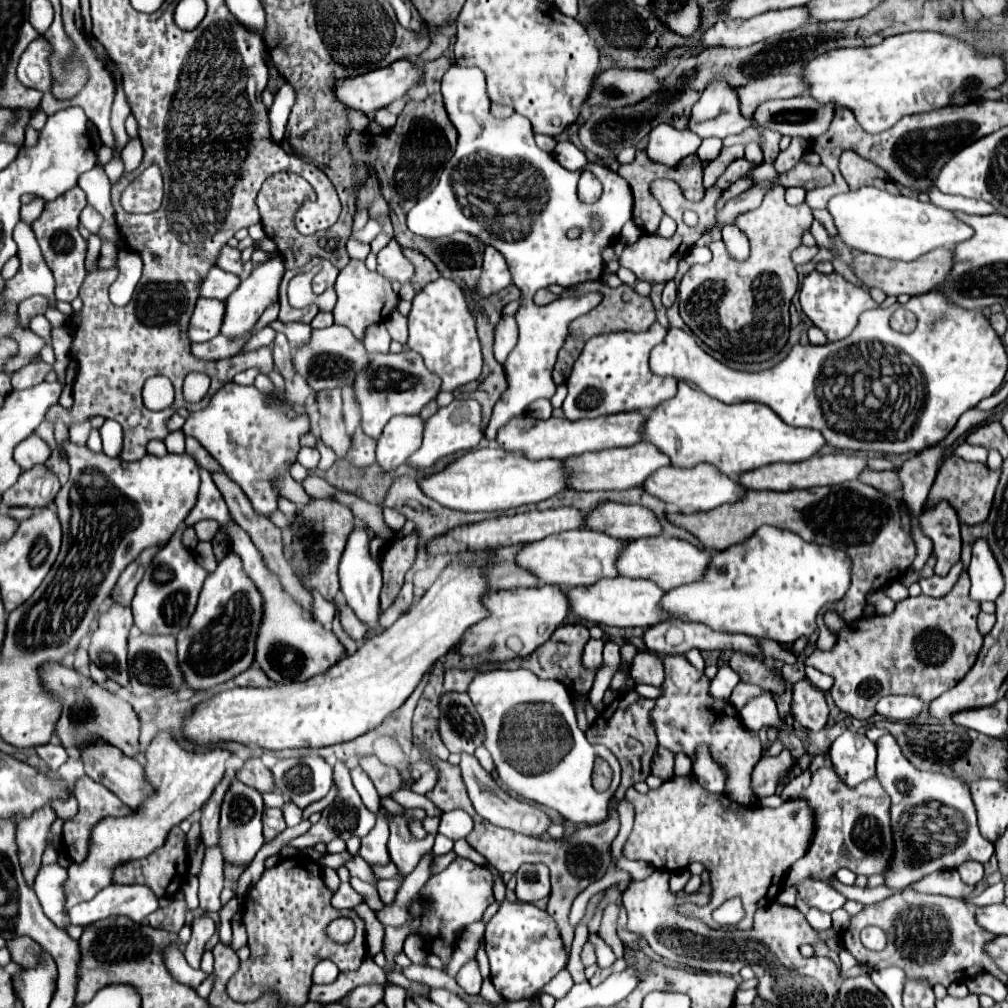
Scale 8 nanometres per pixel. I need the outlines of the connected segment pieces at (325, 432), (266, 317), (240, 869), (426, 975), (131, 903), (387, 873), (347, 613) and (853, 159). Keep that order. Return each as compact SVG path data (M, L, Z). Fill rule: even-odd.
M340 389L318 393L318 411L320 411L320 439L330 447L338 459L344 459L352 447L352 439L346 433L342 417L342 395Z
M274 303L274 305L270 305L270 307L268 307L268 309L264 311L264 315L260 317L260 325L256 325L256 331L258 331L258 329L262 329L262 327L266 327L268 323L276 321L276 319L278 319L279 309L279 303Z
M226 863L224 865L224 881L230 883L230 881L236 881L242 873L244 873L246 865L240 865L240 863Z
M396 965L394 967L398 973L402 973L404 977L408 977L410 981L416 981L416 983L422 983L422 985L428 985L428 987L444 987L444 989L450 989L450 991L454 991L454 993L458 993L460 997L464 997L464 999L468 999L468 1001L484 1001L482 997L470 997L470 995L466 995L458 985L456 985L456 981L448 975L448 973L444 973L442 969L432 969L432 967L426 967L426 965L410 965L410 967L400 967L400 965Z
M108 885L94 899L68 911L72 925L88 925L108 917L130 917L140 923L158 909L158 897L144 885Z
M392 861L385 866L372 865L372 871L378 879L395 879L398 876L398 869Z
M336 603L336 607L338 607L338 615L340 615L340 623L342 623L344 631L346 631L354 641L360 643L360 641L364 639L366 631L368 631L368 625L362 623L362 621L356 617L356 613L354 613L346 603Z
M844 151L840 157L840 171L850 185L850 189L860 189L864 185L872 185L890 193L900 193L896 183L890 179L890 175L880 169L878 165L862 159L860 155L852 151Z

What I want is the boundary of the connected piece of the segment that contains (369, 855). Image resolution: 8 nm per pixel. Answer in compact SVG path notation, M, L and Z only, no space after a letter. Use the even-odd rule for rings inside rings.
M388 815L386 817L378 817L374 829L364 835L360 841L360 851L358 855L368 861L368 863L386 863L388 857L388 849L386 849L386 841L388 841Z

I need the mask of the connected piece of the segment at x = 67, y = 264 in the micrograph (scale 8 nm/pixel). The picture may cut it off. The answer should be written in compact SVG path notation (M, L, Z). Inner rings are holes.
M74 187L60 195L58 199L46 203L46 209L42 217L38 217L32 223L32 231L38 239L38 245L42 249L44 261L50 267L54 279L56 279L56 299L58 301L72 301L78 297L78 289L86 277L84 259L86 259L86 241L78 233L78 217L84 209L84 191L80 187Z

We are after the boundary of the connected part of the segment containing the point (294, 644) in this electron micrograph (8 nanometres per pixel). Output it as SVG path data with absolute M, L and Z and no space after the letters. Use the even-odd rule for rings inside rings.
M200 469L200 477L202 477L202 485L200 485L198 501L196 501L194 509L190 511L190 515L186 517L186 525L192 527L202 519L218 521L218 525L222 525L226 529L228 549L240 557L244 573L254 581L256 589L260 591L260 595L262 595L262 621L260 621L260 629L258 629L258 637L256 637L256 655L254 655L254 659L260 665L274 665L280 675L284 675L292 681L302 679L298 675L314 677L316 673L322 673L324 669L332 667L338 661L338 657L344 653L344 647L340 645L340 641L336 641L336 635L332 631L326 631L320 623L316 623L302 609L302 605L298 601L294 601L284 591L284 587L280 585L280 579L268 569L262 553L252 545L248 533L244 533L232 521L230 511L224 503L224 497L218 491L218 487L214 485L210 473L206 469Z

